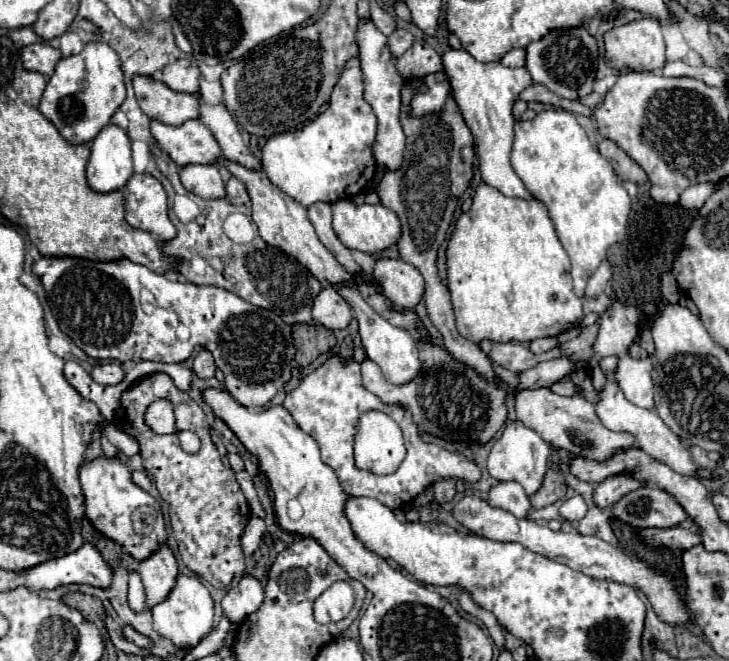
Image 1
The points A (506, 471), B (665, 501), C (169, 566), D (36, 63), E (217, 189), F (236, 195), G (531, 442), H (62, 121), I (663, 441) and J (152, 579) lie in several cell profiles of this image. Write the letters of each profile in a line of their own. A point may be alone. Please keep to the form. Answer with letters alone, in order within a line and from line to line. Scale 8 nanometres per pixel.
A G
B
C J
D
E
F
H
I

